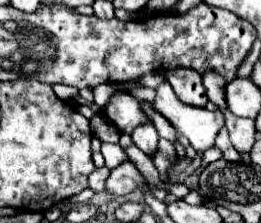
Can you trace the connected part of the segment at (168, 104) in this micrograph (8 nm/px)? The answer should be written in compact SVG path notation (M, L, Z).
M161 82L157 86L157 96L153 108L159 110L177 132L181 132L197 152L205 152L215 144L215 136L223 126L221 112L209 112L205 108L187 106L179 102L169 82Z

